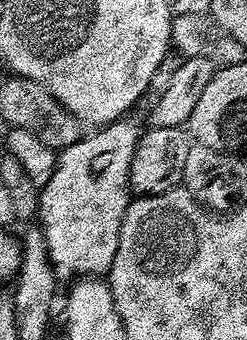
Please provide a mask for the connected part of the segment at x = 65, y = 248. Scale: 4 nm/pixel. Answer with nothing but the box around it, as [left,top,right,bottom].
[39,119,142,279]

